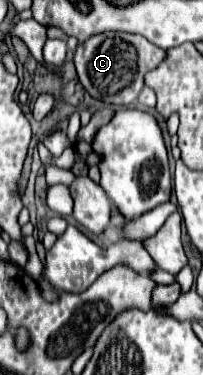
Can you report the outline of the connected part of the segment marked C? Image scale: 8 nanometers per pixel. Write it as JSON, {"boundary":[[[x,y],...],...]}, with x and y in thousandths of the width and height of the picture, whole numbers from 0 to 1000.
{"boundary":[[[498,85],[399,112],[369,133],[360,171],[409,235],[478,267],[576,283],[635,283],[714,235],[714,197],[813,160],[823,139],[714,107],[714,96],[635,85]]]}

